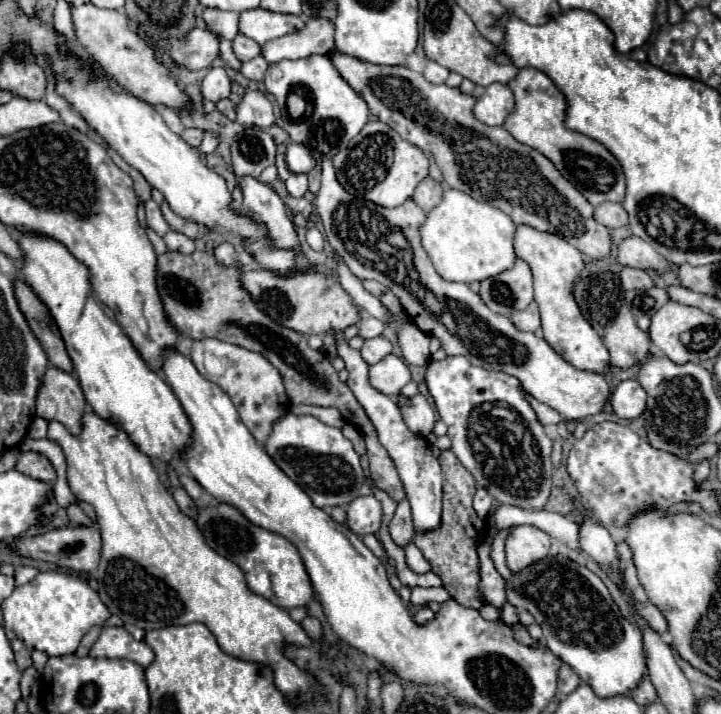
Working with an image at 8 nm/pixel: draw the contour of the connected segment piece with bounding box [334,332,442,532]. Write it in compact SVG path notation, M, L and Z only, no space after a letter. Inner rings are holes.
M334 332L334 342L338 348L338 356L346 362L346 370L350 372L346 384L350 386L356 400L366 410L368 418L372 420L372 424L378 432L380 444L386 448L388 456L394 460L394 466L396 466L400 480L404 484L404 490L406 490L406 498L412 506L414 528L418 532L436 528L440 524L440 510L442 510L442 470L440 470L436 456L432 454L432 448L428 448L428 444L422 436L416 436L414 432L410 432L410 428L406 426L406 422L396 406L396 400L378 392L376 388L372 388L372 384L368 382L368 364L362 360L358 350L348 346L348 340L344 338L342 332Z

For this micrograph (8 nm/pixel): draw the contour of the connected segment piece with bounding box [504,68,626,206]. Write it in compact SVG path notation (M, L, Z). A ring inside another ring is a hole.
M522 68L518 76L508 82L510 90L516 98L516 112L510 114L504 122L504 128L522 144L542 152L552 164L560 170L560 174L574 184L594 206L602 202L622 202L626 192L626 178L618 160L596 140L570 132L564 126L566 118L566 96L556 88L556 84L536 68Z

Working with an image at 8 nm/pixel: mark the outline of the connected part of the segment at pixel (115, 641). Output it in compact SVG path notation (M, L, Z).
M102 626L100 638L90 650L92 658L126 658L142 668L148 668L154 660L152 648L144 640L134 640L124 628Z

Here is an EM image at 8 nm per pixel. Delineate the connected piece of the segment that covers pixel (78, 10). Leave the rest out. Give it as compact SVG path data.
M88 2L72 8L72 20L80 46L120 88L154 106L162 104L178 112L192 108L192 98L178 86L170 70L158 60L156 50L146 42L146 38L132 30L130 20L122 10L104 10Z

